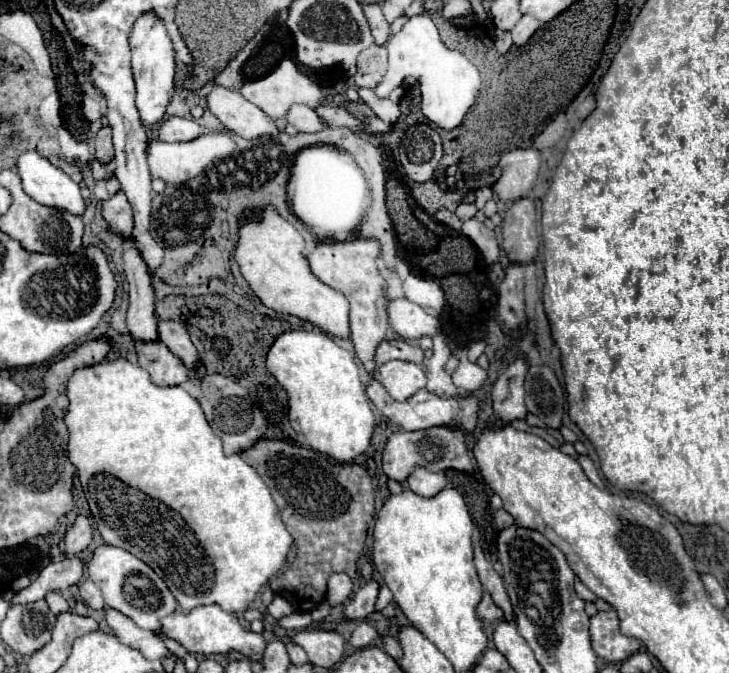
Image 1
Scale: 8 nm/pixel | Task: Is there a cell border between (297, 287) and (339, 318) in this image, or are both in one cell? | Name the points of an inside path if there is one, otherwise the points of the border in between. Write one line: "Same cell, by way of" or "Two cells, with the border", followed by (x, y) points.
Same cell, by way of (317, 298)

